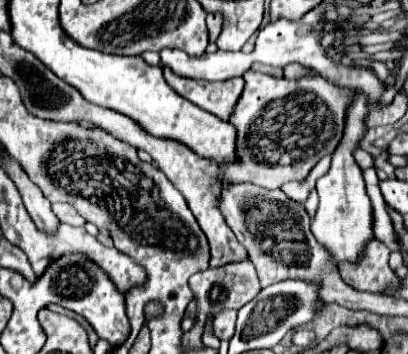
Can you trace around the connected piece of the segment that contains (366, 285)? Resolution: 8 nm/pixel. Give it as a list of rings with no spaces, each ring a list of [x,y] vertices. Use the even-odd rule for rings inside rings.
[[[375,239],[367,245],[363,261],[357,265],[343,263],[341,267],[343,281],[361,291],[375,291],[375,279],[385,281],[389,275],[389,249]]]

